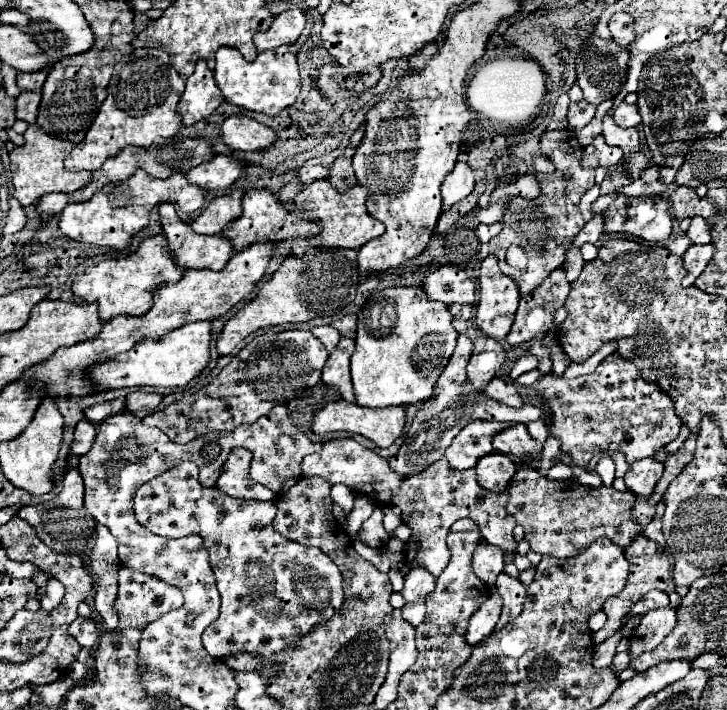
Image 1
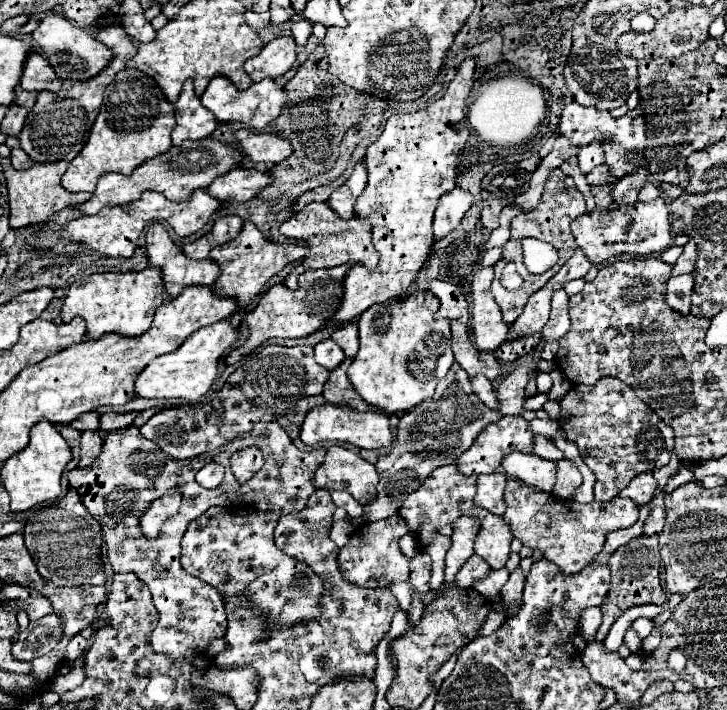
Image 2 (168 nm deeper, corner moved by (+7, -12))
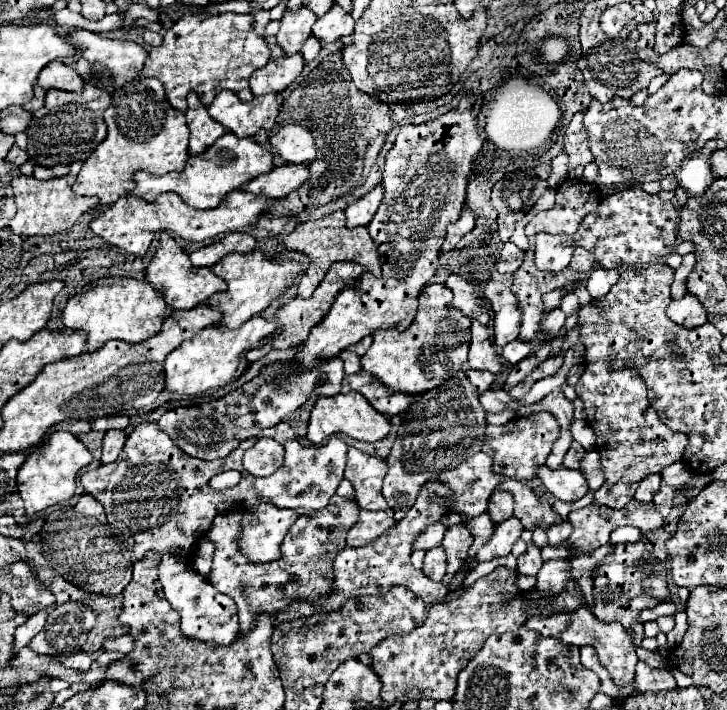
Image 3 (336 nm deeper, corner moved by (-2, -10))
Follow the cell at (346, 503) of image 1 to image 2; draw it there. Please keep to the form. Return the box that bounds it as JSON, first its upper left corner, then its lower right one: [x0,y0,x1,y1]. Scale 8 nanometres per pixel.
[331,520,353,548]

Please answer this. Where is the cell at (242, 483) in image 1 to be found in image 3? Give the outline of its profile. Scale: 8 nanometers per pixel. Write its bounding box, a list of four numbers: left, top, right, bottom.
[244,438,284,476]

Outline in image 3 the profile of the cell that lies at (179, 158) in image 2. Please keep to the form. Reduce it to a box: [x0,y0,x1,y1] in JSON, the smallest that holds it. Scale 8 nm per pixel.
[132,132,274,208]

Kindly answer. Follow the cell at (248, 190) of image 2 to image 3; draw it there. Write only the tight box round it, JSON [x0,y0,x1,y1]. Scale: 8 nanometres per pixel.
[244,164,308,198]

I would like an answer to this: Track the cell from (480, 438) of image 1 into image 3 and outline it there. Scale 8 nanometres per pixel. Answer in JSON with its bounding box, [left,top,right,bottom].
[482,412,560,480]

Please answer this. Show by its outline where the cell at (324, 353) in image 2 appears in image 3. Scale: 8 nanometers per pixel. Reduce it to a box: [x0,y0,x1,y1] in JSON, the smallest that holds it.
[340,350,362,374]

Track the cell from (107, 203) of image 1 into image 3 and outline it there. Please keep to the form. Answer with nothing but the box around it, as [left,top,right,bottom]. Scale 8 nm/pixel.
[90,190,274,256]

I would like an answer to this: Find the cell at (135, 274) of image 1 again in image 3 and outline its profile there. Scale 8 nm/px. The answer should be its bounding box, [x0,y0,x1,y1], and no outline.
[62,278,166,352]

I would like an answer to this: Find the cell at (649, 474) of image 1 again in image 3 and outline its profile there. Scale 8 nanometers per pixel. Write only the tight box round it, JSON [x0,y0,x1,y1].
[634,474,660,502]

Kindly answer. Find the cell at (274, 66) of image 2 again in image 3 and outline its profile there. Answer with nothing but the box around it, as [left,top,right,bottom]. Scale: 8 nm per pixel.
[250,54,304,96]

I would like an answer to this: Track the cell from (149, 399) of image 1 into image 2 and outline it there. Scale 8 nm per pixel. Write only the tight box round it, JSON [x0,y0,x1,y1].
[101,412,139,432]

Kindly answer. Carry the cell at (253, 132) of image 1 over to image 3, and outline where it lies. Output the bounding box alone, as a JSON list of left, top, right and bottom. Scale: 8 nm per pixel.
[270,124,318,164]

